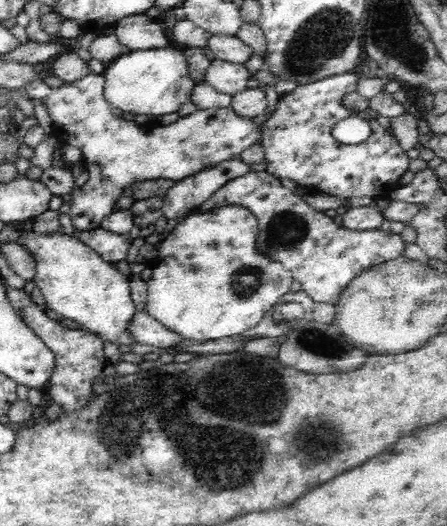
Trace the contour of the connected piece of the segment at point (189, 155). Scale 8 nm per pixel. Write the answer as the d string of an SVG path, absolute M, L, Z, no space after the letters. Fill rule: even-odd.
M90 74L74 83L64 83L60 88L51 88L42 78L36 75L24 86L26 96L46 106L46 112L52 120L54 134L61 144L70 144L82 151L84 164L90 172L90 182L78 187L72 196L69 214L77 232L101 228L102 220L107 214L117 209L116 200L122 196L123 188L128 183L142 182L150 179L162 179L178 182L186 176L200 172L203 168L218 164L222 160L240 157L241 152L254 142L258 142L259 120L240 116L231 107L224 109L196 110L188 115L180 116L171 124L155 124L152 128L141 128L128 116L116 116L110 111L111 106L104 96L103 74Z

